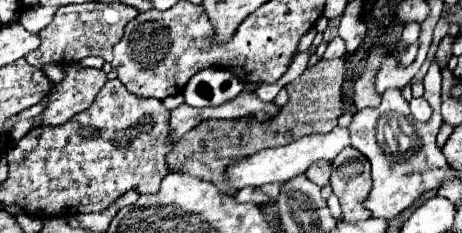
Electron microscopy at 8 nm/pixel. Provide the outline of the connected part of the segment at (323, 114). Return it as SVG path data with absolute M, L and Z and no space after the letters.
M321 59L317 65L303 71L301 77L287 85L289 101L281 109L275 119L267 123L259 123L257 119L207 119L193 127L183 139L179 139L171 151L167 153L167 163L177 171L195 175L199 179L217 183L223 187L223 179L219 179L219 167L223 167L223 159L235 159L239 155L253 155L255 151L287 145L305 135L313 133L329 133L337 125L337 117L341 111L341 85L343 85L343 59Z

